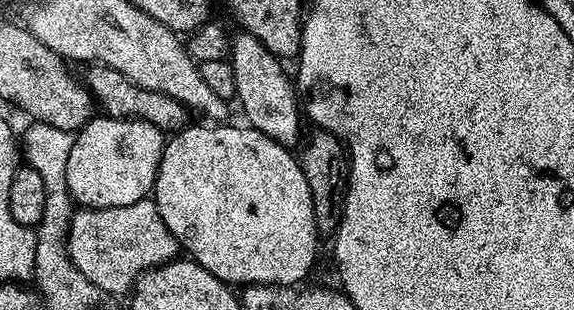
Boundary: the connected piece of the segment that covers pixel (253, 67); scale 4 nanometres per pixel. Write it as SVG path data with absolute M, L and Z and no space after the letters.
M237 32L237 35L232 35L227 61L233 68L235 98L236 101L241 101L241 110L245 113L244 121L254 130L263 132L271 140L281 143L286 148L296 147L302 137L303 110L299 105L299 98L290 75L288 78L284 68L281 67L284 66L282 59L276 58L255 36Z

